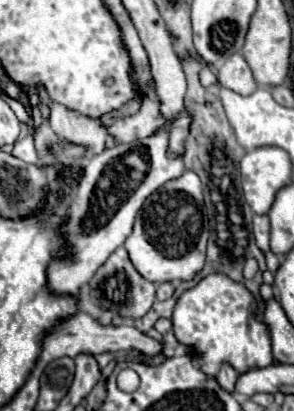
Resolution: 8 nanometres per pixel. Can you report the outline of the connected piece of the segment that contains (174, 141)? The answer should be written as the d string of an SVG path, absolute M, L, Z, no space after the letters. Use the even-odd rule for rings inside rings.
M182 112L178 116L178 120L174 122L174 128L172 128L172 134L170 134L170 154L176 156L176 154L184 154L184 142L186 142L186 136L188 136L188 126L190 126L192 118Z

